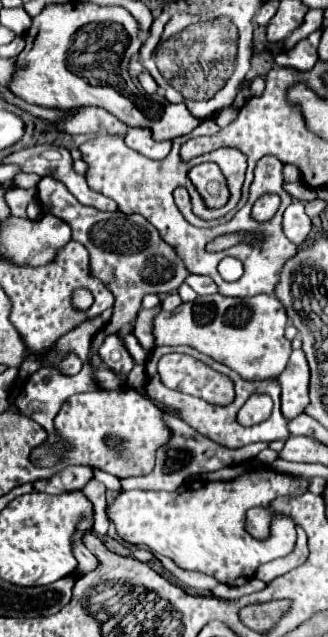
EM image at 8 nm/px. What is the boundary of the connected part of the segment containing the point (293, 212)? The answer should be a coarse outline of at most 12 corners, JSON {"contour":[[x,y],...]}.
{"contour":[[301,202],[283,214],[283,234],[297,246],[307,240],[311,220]]}

